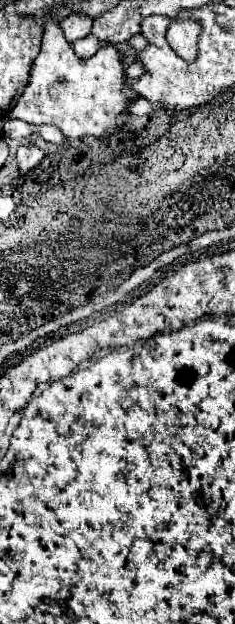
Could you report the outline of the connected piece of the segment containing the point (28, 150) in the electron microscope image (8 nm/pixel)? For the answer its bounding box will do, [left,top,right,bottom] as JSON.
[17,143,45,173]

